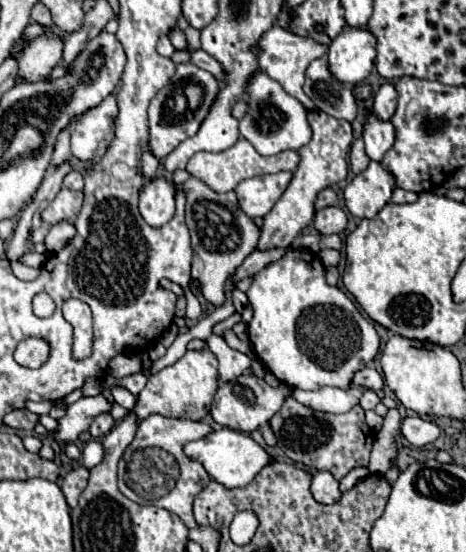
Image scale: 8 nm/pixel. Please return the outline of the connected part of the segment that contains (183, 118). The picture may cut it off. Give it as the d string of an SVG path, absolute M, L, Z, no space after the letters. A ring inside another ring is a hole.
M181 63L177 65L177 73L173 75L173 79L169 79L169 83L151 99L149 103L149 129L151 129L151 151L157 159L167 157L179 143L183 143L185 139L193 137L201 123L207 119L217 95L219 95L219 81L199 69L193 63Z

